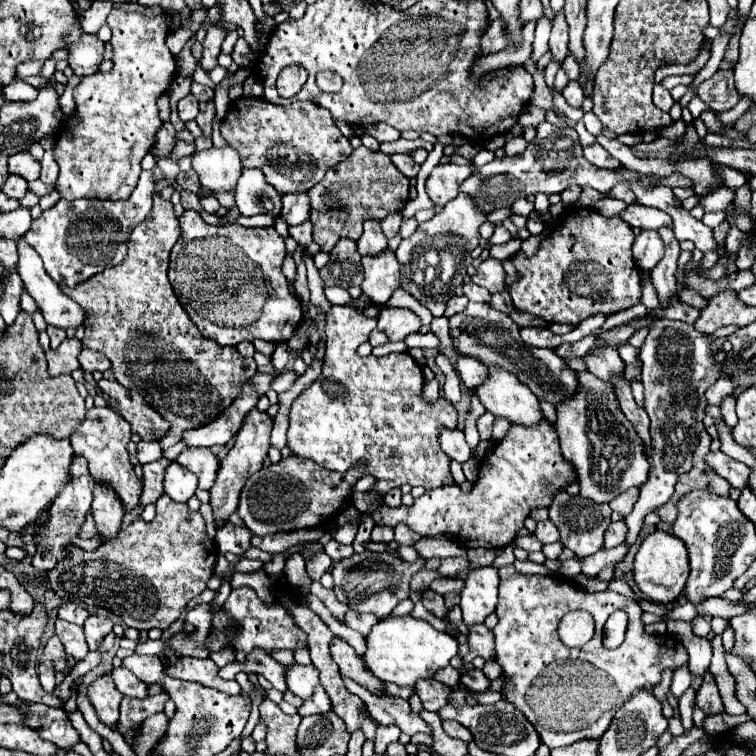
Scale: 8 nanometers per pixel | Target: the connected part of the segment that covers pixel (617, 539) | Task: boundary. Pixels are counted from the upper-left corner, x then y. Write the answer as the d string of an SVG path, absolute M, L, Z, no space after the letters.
M622 520L622 522L612 522L612 524L608 526L606 536L604 536L606 548L620 546L620 544L624 542L624 538L626 538L626 532L628 532L628 528L626 528L626 522L624 522L624 520Z

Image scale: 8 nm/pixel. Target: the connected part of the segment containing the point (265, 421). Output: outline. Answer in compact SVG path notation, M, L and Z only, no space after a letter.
M252 408L252 412L248 412L240 432L236 434L236 442L234 442L232 450L228 452L228 456L224 460L220 460L218 478L216 478L214 486L210 488L210 504L214 510L216 528L224 526L228 522L228 518L238 510L238 498L240 498L242 486L254 472L258 472L262 468L262 462L268 456L268 448L270 448L270 430L272 430L270 416L266 412Z

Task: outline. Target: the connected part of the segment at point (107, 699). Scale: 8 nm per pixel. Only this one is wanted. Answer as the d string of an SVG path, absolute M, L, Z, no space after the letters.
M110 672L104 674L104 676L100 676L92 684L88 684L86 686L86 694L92 700L92 704L94 704L96 712L98 712L98 718L106 726L110 726L110 728L116 726L118 716L120 716L120 700L124 696L116 690Z

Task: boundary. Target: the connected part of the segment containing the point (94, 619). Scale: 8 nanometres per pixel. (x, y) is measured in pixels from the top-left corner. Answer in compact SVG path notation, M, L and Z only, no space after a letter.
M96 614L88 616L88 620L84 622L88 650L98 650L98 646L102 644L106 634L112 630L112 626L114 626L114 622L106 616L96 616Z

